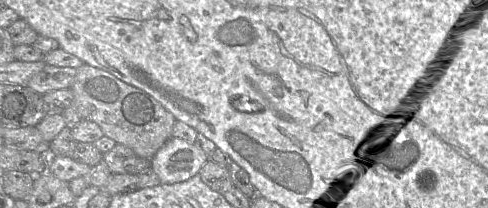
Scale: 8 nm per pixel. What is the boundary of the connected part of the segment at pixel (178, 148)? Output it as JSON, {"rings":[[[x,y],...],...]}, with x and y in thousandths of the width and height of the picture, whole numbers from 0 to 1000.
{"rings":[[[352,659],[309,764],[309,813],[332,885],[357,885],[402,846],[426,769],[406,692]]]}

